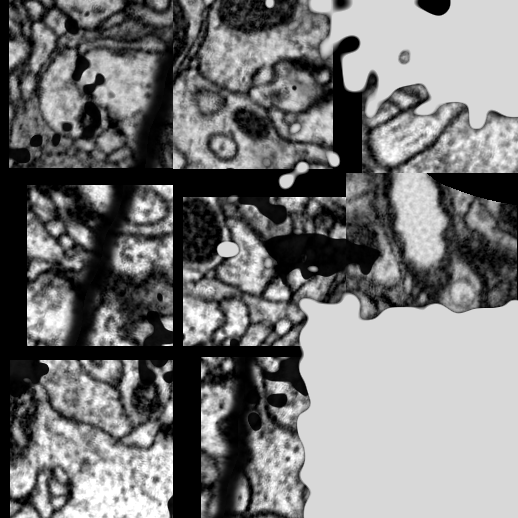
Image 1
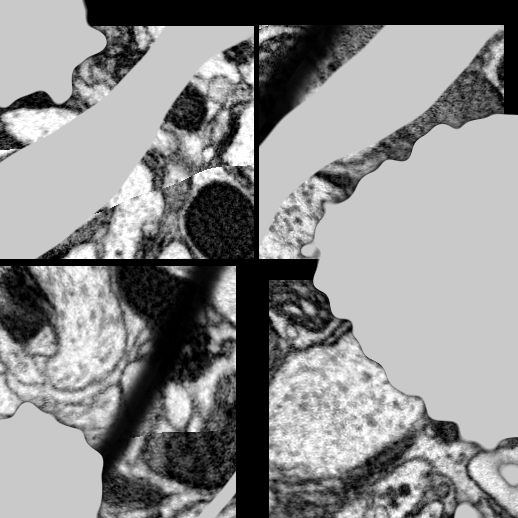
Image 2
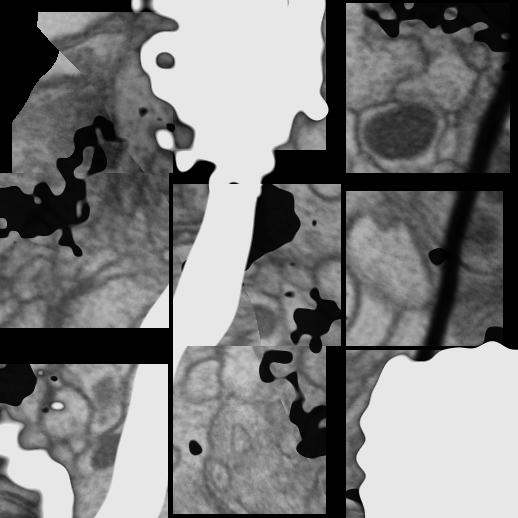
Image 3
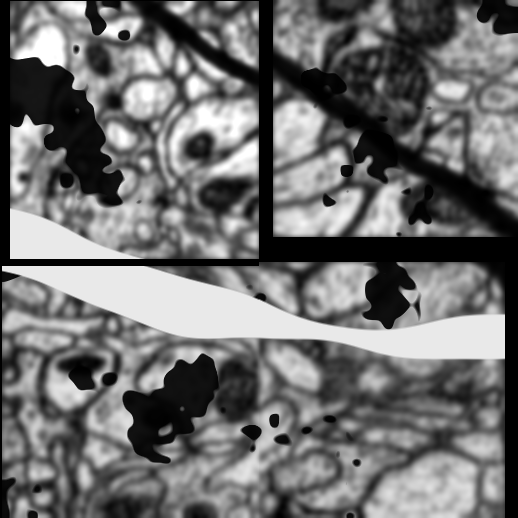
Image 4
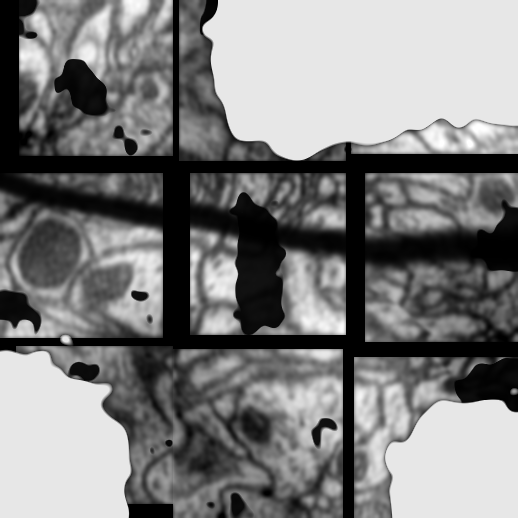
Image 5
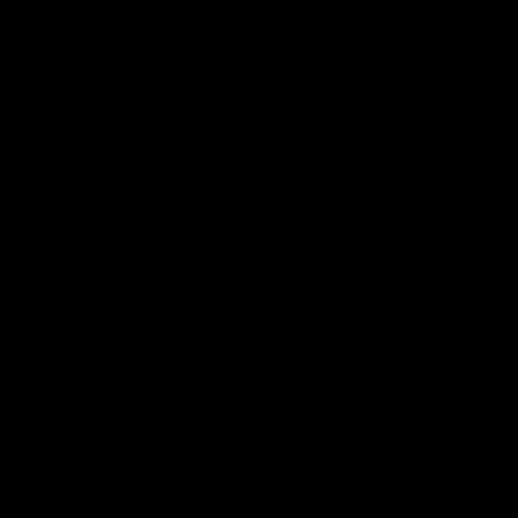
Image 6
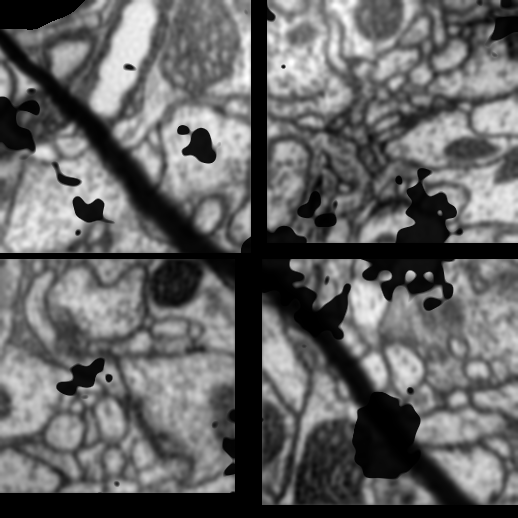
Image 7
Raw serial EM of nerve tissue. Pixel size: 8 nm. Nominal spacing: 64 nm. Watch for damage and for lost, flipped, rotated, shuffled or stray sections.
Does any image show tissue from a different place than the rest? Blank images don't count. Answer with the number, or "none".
2

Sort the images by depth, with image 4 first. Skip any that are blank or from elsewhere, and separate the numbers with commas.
4, 5, 1, 3, 7

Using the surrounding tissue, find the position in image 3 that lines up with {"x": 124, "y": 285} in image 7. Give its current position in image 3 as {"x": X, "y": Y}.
{"x": 421, "y": 86}

